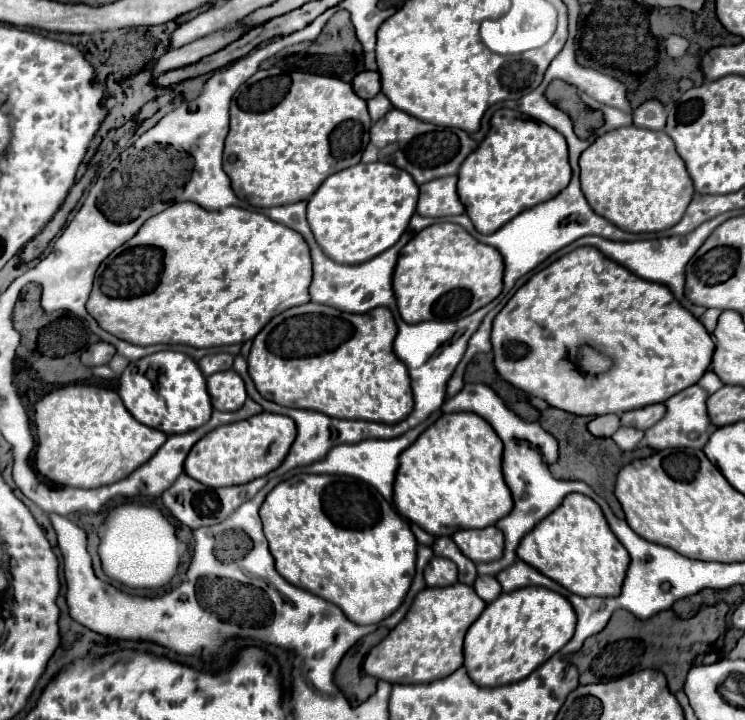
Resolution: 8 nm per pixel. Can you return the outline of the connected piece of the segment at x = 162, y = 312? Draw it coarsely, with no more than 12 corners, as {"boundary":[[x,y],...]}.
{"boundary":[[178,202],[124,246],[152,292],[86,308],[140,346],[252,340],[310,302],[296,230]]}

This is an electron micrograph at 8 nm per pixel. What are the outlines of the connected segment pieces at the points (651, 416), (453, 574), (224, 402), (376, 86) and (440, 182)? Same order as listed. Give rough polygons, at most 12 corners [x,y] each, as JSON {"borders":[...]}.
{"borders":[[[664,404],[620,414],[620,424],[648,430],[666,414]],[[434,556],[424,570],[428,586],[458,582],[452,560]],[[234,370],[212,374],[208,392],[214,410],[234,412],[248,394]],[[360,72],[352,88],[370,100],[382,90],[378,72]],[[456,176],[420,186],[420,216],[464,214]]]}

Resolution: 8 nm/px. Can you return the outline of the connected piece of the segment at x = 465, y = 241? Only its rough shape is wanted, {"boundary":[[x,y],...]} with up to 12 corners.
{"boundary":[[460,224],[400,250],[404,322],[458,320],[502,292],[504,260]]}

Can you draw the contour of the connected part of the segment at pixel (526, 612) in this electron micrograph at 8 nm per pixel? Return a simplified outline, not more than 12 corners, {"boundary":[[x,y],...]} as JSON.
{"boundary":[[542,586],[504,592],[468,628],[478,686],[526,678],[574,634]]}

